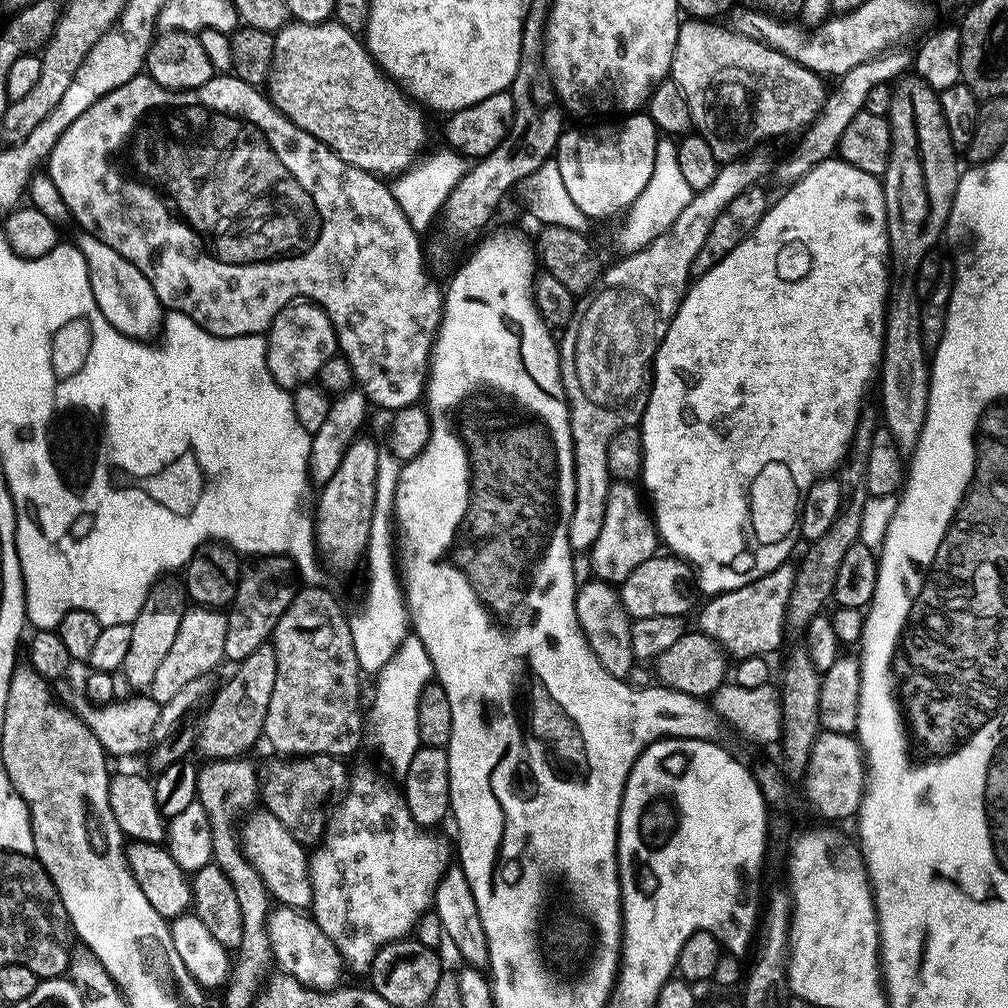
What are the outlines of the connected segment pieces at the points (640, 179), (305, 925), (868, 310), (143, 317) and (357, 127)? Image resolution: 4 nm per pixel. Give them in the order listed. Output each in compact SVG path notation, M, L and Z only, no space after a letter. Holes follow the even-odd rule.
M628 114L617 128L601 132L572 132L565 130L554 153L561 171L563 190L574 200L582 214L593 221L607 216L619 217L646 190L650 174L654 174L658 129L648 114ZM620 212L620 213L619 213Z
M283 906L273 909L268 917L268 933L270 934L270 948L273 950L275 963L289 976L294 977L301 985L317 990L317 992L331 993L344 971L344 963L340 952L326 934L317 926L316 922L301 911L292 911Z
M833 158L814 165L785 192L788 193L777 204L775 201L769 207L756 229L685 292L684 301L669 322L655 352L650 368L652 388L647 389L648 404L638 420L640 446L643 449L642 480L644 478L649 498L656 500L654 527L659 539L671 555L691 565L698 576L708 576L708 584L716 584L716 576L724 576L724 568L730 568L730 548L734 542L732 512L740 512L740 480L745 480L748 464L754 464L756 456L788 456L788 464L798 464L798 472L804 472L806 478L814 478L814 474L821 470L835 469L852 442L861 412L860 398L864 394L864 386L871 374L873 377L882 359L884 310L890 292L890 268L887 263L884 265L884 256L889 255L890 229L883 183L877 177L866 174L866 170L858 170L858 166L850 166L845 160Z
M101 240L96 244L88 244L88 258L84 259L88 267L90 286L94 294L94 302L98 310L123 336L148 338L152 331L162 324L162 305L158 294L154 294L154 286L146 282L146 274L134 266L134 262L126 262L118 250L110 250Z
M289 22L275 33L275 38L270 99L287 120L293 120L299 128L318 138L350 166L381 178L395 178L417 163L428 136L424 116L419 112L421 109L413 103L407 91L372 59L371 52L357 33L335 22Z

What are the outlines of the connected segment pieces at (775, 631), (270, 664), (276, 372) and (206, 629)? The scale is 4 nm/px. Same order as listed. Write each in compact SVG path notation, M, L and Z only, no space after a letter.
M785 562L746 586L713 595L709 599L712 601L700 612L699 631L711 636L736 658L764 656L774 651L780 643L785 643L786 613L796 585L796 570L795 563Z
M265 642L260 648L250 654L250 658L239 661L236 673L221 686L208 708L204 720L199 721L200 735L198 737L199 751L205 752L208 758L238 758L241 757L248 747L257 739L261 739L264 731L264 719L266 710L270 706L270 694L274 694L274 678L276 677L276 649L271 643Z
M293 302L278 313L266 333L268 369L280 388L295 390L299 384L319 377L322 366L337 355L336 331L328 313L312 302Z
M192 606L187 609L178 626L178 635L170 645L170 650L166 653L166 658L162 658L162 663L154 673L154 682L150 689L150 695L157 704L170 702L182 686L188 685L195 680L204 680L207 672L215 670L224 660L224 646L226 644L226 626L229 617L223 611L215 608L201 608Z

